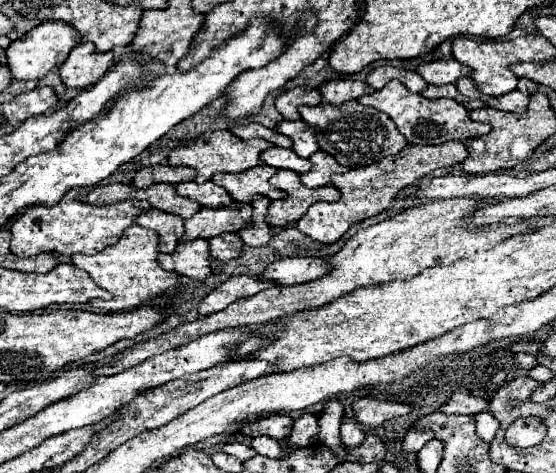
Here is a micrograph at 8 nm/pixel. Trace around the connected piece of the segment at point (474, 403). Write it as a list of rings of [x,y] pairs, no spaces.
[[[456,389],[450,401],[440,409],[444,413],[470,413],[476,415],[480,411],[488,411],[488,401],[486,399],[476,399],[464,389]]]

